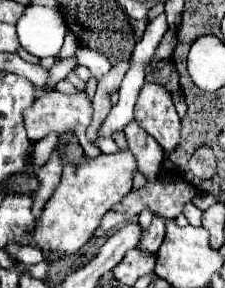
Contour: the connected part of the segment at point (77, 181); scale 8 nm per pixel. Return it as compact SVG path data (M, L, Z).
M127 149L111 153L111 155L101 153L95 159L85 157L85 159L81 159L81 167L65 167L63 175L61 175L61 183L57 185L53 197L45 203L41 219L37 219L37 223L35 223L33 239L35 239L35 245L43 251L45 259L49 257L49 253L57 253L59 257L69 257L69 255L77 253L91 239L101 217L133 189L135 173L137 173L137 161L135 161L135 155Z

